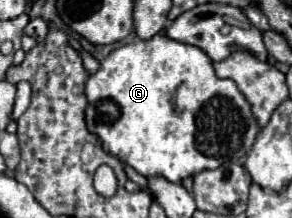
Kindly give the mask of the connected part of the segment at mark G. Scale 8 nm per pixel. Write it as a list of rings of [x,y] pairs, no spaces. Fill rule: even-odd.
[[[159,33],[111,51],[99,71],[87,79],[85,95],[89,99],[85,111],[89,131],[103,141],[105,151],[117,155],[145,177],[161,175],[179,183],[201,169],[217,169],[217,165],[229,163],[233,157],[239,161],[253,147],[259,133],[251,105],[245,101],[237,83],[217,77],[211,59],[199,47],[173,41]]]

